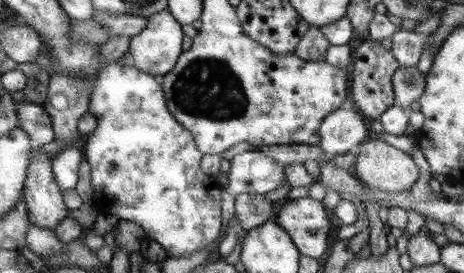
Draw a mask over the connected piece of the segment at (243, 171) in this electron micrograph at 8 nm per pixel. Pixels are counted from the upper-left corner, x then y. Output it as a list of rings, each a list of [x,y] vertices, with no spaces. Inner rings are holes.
[[[243,151],[234,155],[229,161],[230,168],[226,175],[228,184],[225,186],[225,190],[221,192],[221,217],[225,217],[225,225],[231,219],[231,215],[234,215],[234,197],[236,195],[241,193],[264,195],[273,189],[279,189],[281,185],[288,185],[283,174],[284,166],[277,164],[275,160],[259,153],[259,151]]]

